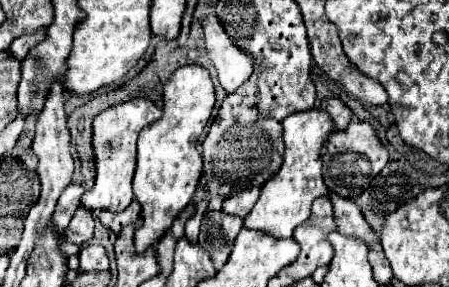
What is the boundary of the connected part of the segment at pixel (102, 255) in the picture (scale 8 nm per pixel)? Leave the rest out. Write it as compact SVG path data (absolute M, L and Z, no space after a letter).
M86 245L80 251L80 271L106 271L108 257L104 247L100 245Z

